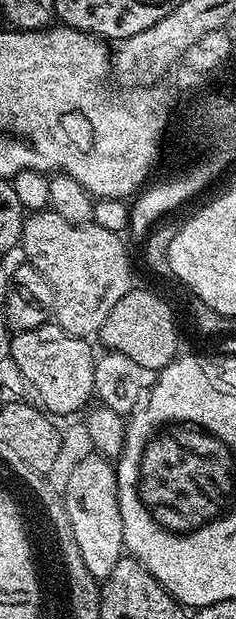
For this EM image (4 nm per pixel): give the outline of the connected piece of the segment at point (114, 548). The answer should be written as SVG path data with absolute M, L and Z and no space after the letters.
M92 453L76 463L76 468L62 483L67 512L70 513L71 526L75 540L82 549L83 560L96 580L104 581L118 565L125 554L122 513L120 512L120 491L116 488L116 468L103 459L103 454Z

